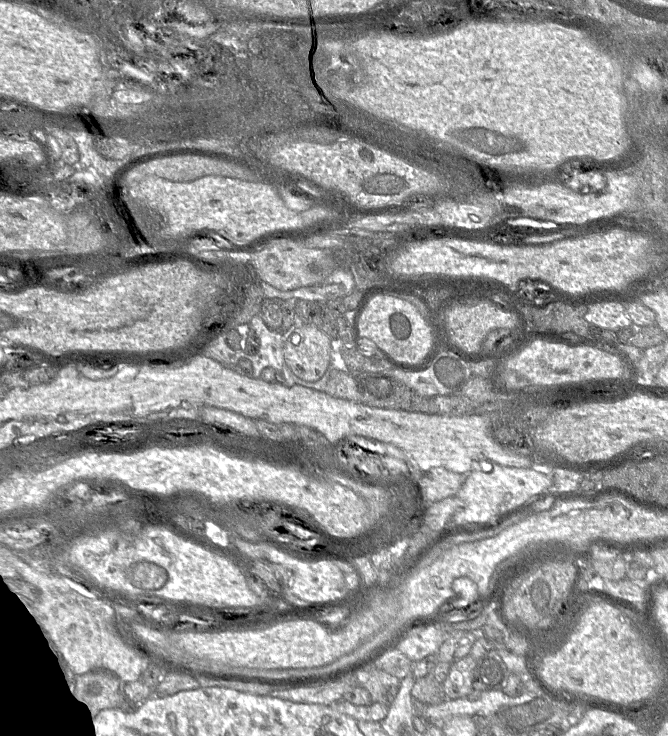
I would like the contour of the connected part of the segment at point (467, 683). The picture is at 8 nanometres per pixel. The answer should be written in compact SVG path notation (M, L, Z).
M470 654L453 662L450 673L443 682L444 692L449 699L468 696L474 690L475 670L481 658Z

